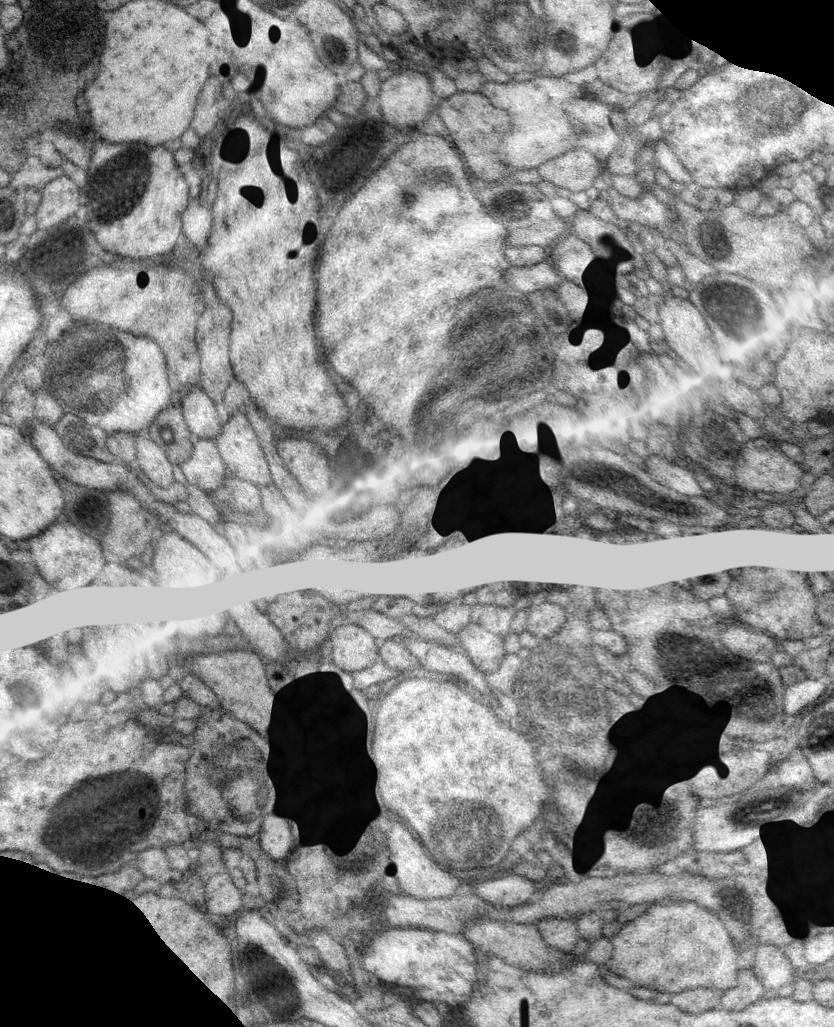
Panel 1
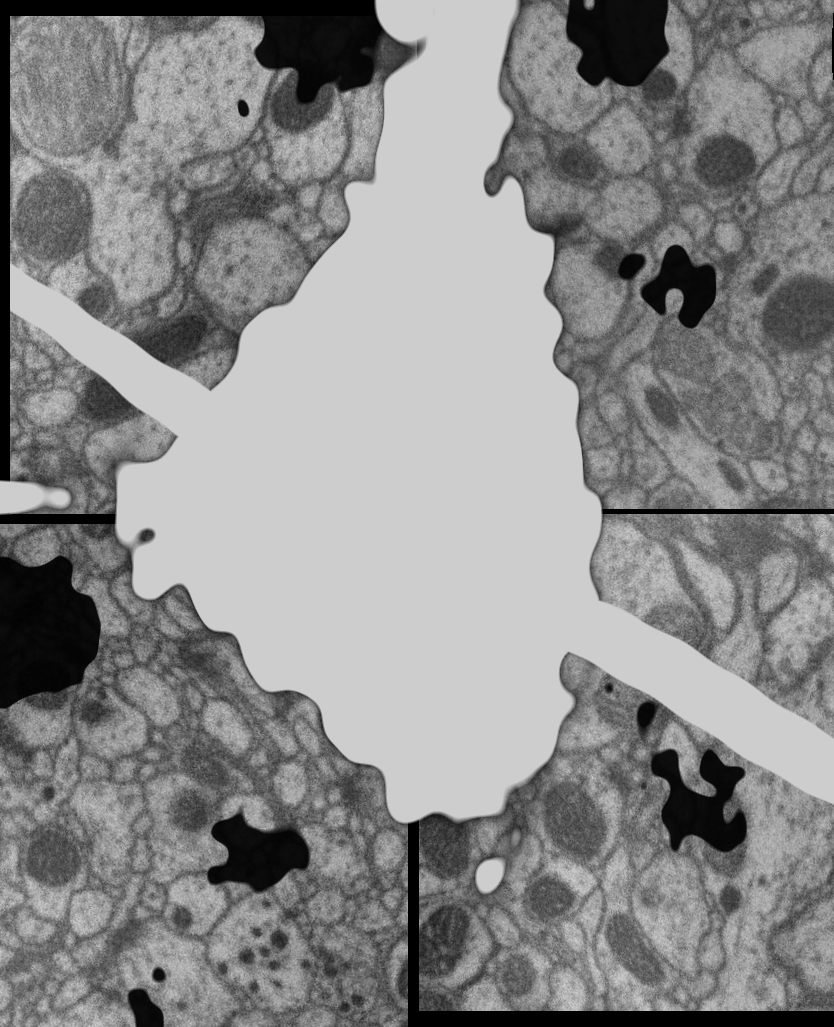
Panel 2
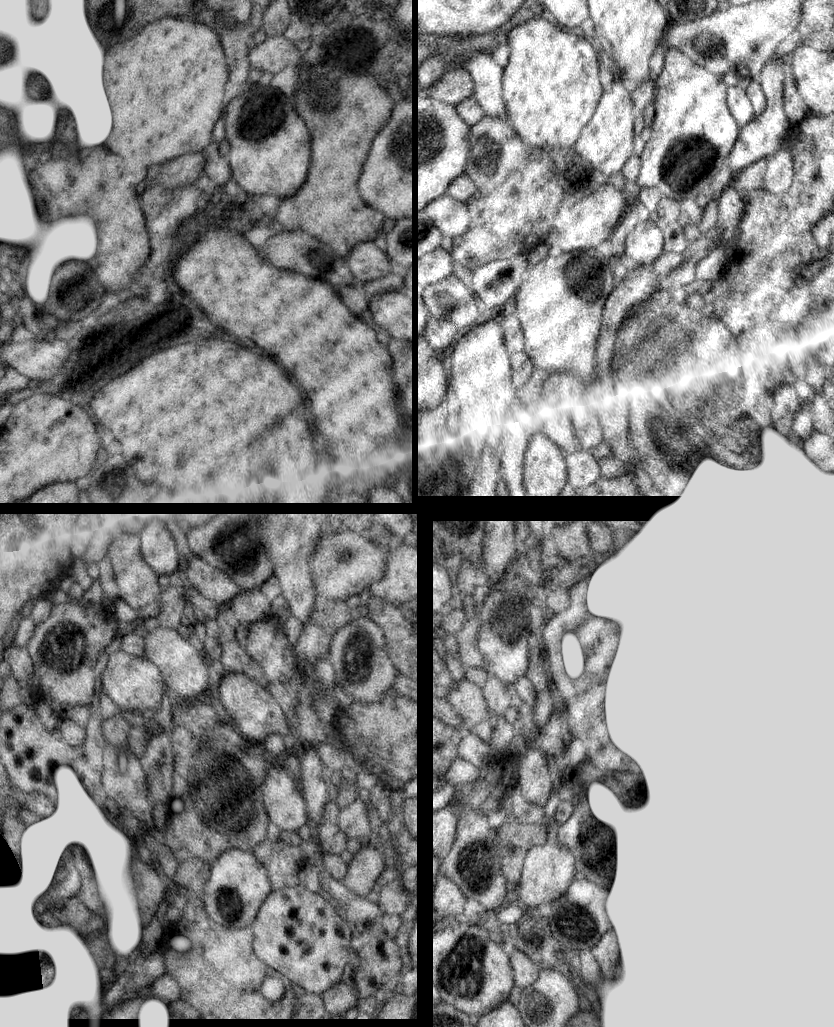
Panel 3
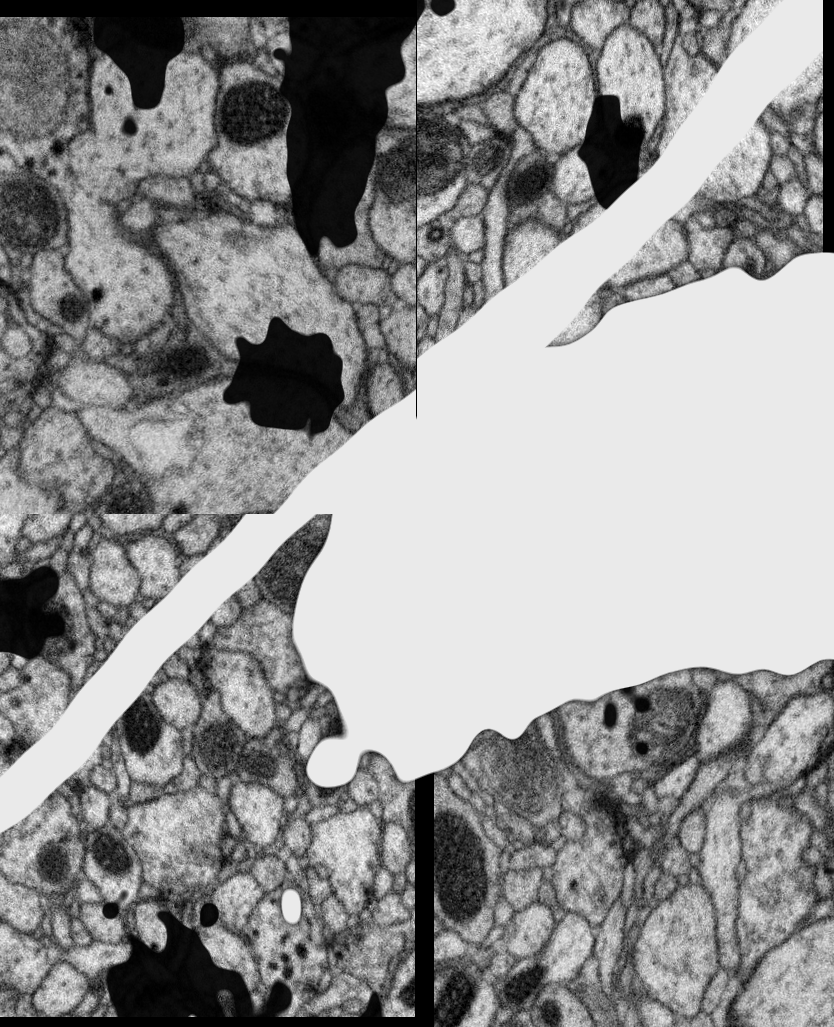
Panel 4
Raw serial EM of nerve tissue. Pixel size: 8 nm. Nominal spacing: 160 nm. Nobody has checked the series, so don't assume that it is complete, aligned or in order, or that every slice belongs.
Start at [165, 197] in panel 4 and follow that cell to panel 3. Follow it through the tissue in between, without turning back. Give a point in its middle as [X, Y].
[189, 169]

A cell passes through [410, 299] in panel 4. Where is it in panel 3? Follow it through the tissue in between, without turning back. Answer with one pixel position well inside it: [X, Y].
[367, 262]

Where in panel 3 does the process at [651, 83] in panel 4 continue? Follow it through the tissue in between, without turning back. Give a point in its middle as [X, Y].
[629, 22]

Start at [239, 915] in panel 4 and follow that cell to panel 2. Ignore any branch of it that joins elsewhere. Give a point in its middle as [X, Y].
[193, 904]

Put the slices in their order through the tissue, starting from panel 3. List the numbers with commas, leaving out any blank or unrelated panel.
3, 2, 1, 4

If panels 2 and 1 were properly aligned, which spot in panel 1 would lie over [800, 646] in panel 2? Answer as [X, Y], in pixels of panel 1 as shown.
[430, 963]

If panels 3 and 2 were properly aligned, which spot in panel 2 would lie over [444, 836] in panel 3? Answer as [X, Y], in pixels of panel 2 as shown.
[402, 843]

